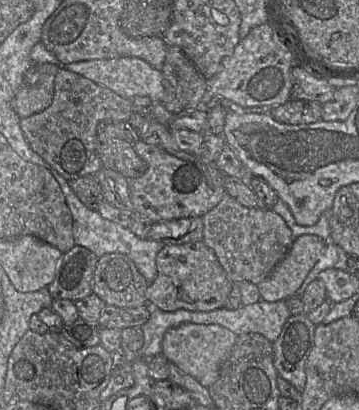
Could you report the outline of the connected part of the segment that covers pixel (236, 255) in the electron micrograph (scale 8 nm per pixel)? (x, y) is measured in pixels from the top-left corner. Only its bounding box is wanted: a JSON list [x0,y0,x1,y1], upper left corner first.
[202,193,295,285]

